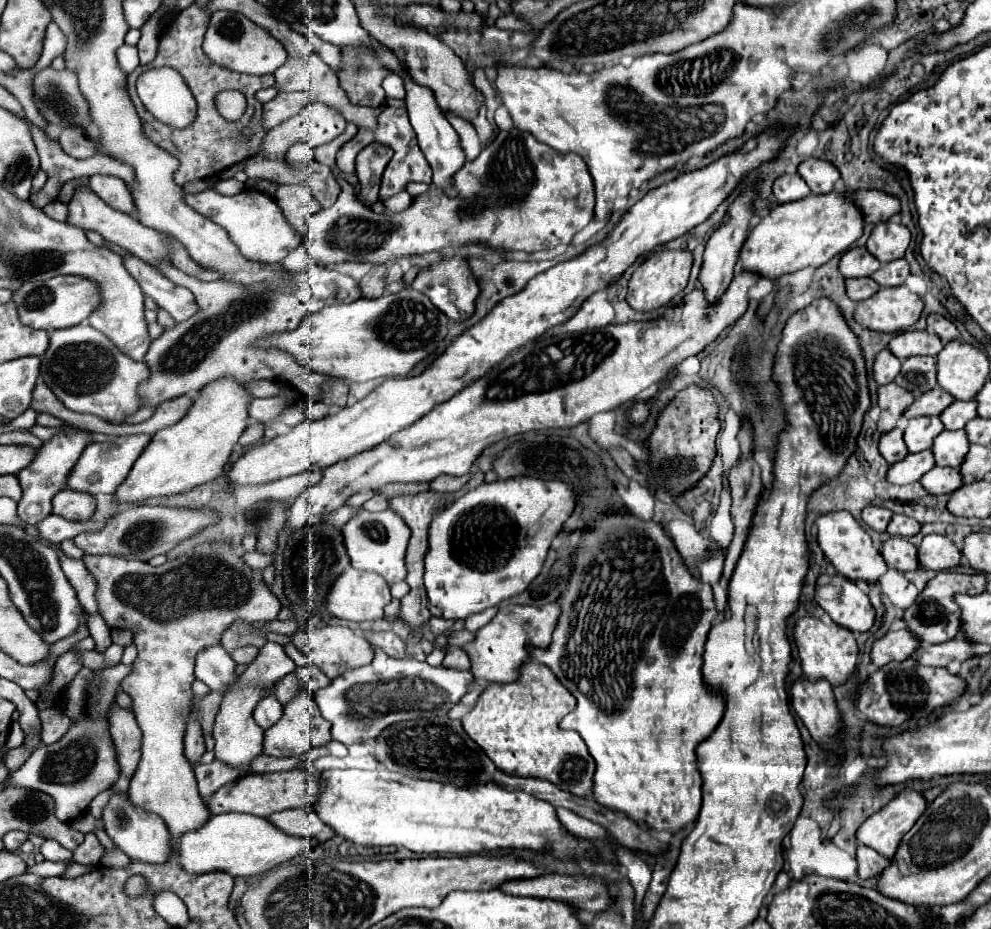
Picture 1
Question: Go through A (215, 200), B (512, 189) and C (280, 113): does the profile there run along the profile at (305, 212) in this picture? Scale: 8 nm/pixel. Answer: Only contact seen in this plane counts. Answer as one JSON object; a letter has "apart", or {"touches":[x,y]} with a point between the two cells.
{"A":{"touches":[288,221]},"B":{"touches":[307,222]},"C":"apart"}

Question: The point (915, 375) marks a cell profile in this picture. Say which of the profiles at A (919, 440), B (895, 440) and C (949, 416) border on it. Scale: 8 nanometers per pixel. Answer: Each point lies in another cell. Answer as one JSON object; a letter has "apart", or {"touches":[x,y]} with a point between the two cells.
{"A":"apart","B":"apart","C":"apart"}

